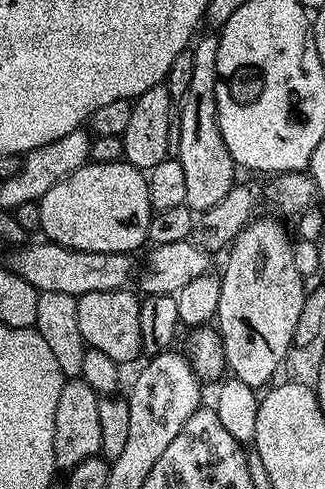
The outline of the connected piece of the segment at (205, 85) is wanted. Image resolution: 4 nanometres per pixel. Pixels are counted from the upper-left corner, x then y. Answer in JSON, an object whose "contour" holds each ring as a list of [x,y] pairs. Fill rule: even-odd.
{"contour":[[[206,32],[210,33],[202,38],[199,36],[189,50],[192,76],[182,99],[176,105],[176,159],[180,167],[184,167],[186,204],[195,211],[216,207],[216,203],[220,203],[220,199],[224,199],[224,195],[228,195],[236,183],[236,166],[228,147],[224,147],[224,135],[220,135],[218,126],[216,51],[220,51],[220,43],[217,32]]]}

